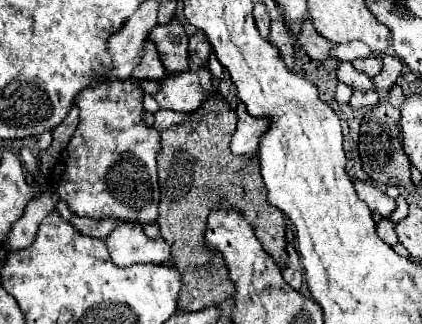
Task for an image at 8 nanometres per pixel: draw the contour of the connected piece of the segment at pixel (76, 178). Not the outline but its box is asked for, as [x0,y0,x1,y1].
[49,80,159,226]

